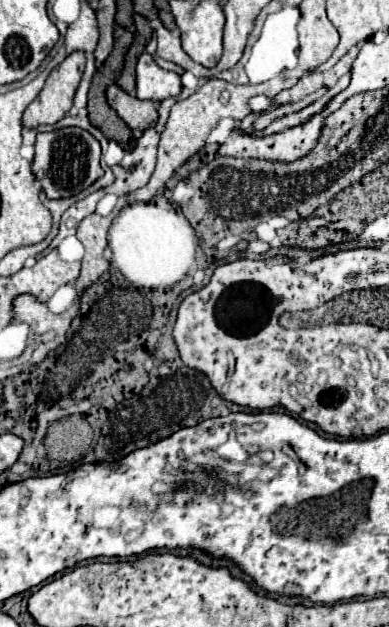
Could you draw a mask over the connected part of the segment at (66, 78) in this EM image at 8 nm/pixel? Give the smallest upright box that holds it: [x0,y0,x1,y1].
[23,53,85,129]

